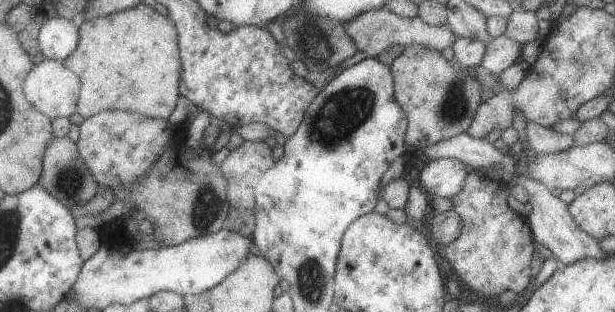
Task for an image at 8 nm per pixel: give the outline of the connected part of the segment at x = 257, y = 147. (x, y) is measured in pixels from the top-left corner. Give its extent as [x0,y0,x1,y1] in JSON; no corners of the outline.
[219,140,275,210]

